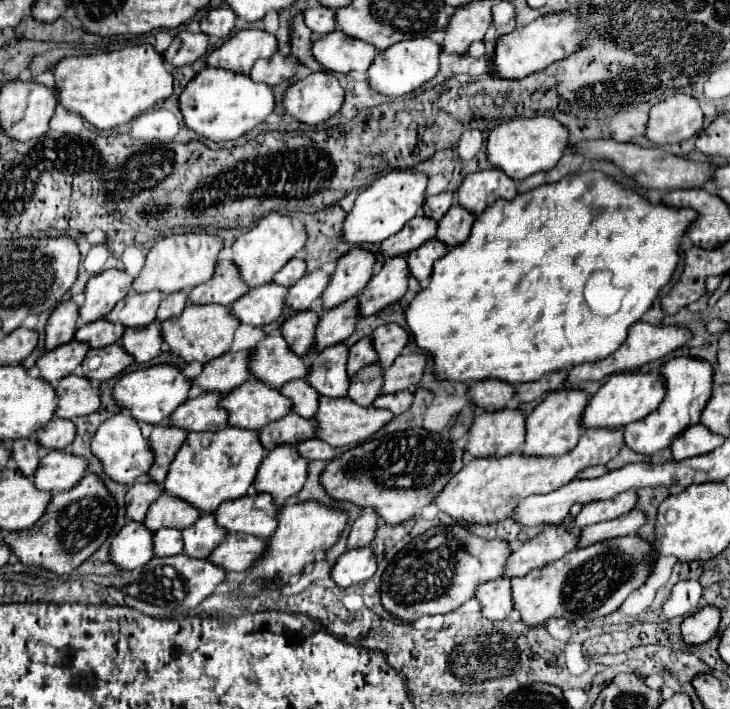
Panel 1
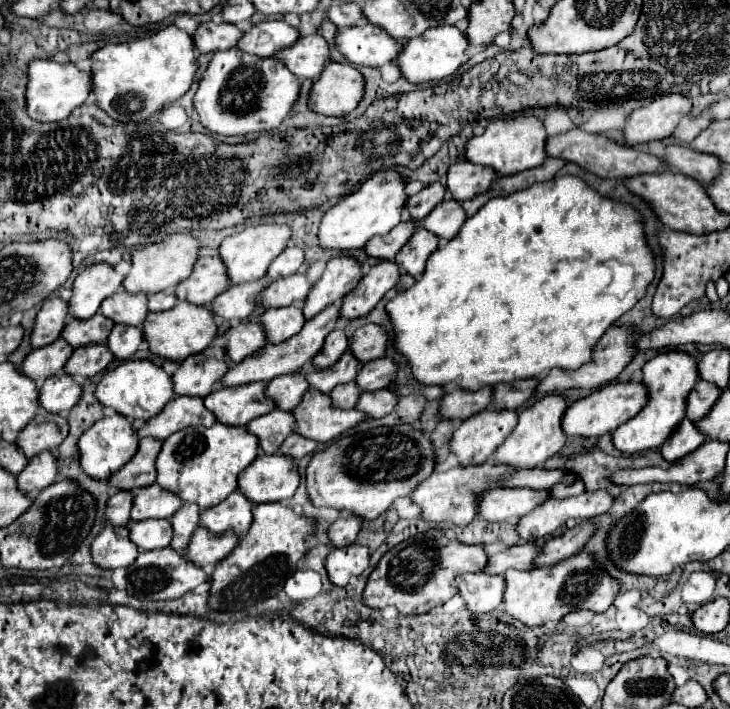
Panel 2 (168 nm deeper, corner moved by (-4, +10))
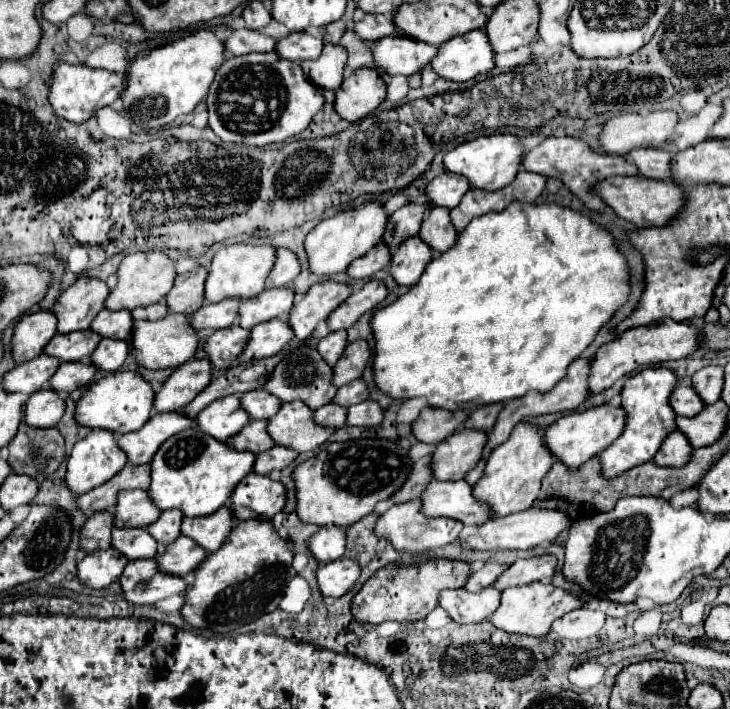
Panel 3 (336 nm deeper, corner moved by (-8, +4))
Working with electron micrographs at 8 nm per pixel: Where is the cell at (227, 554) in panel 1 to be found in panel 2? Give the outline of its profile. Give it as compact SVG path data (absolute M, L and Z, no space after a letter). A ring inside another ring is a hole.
M196 529L190 537L188 547L182 553L186 553L190 561L196 561L198 567L210 573L216 567L216 563L236 547L236 543L238 543L238 537L232 531L224 535L214 535L206 529Z

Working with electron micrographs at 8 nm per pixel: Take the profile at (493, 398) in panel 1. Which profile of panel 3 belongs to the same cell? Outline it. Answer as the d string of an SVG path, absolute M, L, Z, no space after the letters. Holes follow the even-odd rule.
M426 407L412 423L412 431L418 441L436 445L458 431L468 417L470 411L446 411L440 407Z

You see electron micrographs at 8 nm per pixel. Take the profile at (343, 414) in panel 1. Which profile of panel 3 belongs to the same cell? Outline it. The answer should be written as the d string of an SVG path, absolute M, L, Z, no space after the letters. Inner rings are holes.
M292 401L282 403L278 415L268 421L268 431L276 445L284 445L298 453L304 453L324 445L336 429L318 425L314 421L314 409L310 409L306 403Z

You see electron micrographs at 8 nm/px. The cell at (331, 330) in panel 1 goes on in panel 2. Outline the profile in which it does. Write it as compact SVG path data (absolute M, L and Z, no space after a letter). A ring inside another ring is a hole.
M330 305L326 307L322 313L314 315L310 321L306 321L306 325L302 327L300 333L296 333L294 337L278 343L278 345L266 345L266 349L262 349L262 353L254 353L254 357L246 357L246 361L240 361L238 365L230 367L228 373L222 377L220 385L222 387L238 387L238 385L246 385L246 383L268 383L278 375L288 375L288 373L296 373L298 369L302 369L304 365L308 365L312 361L312 357L322 349L326 335L336 327L338 321L338 305Z

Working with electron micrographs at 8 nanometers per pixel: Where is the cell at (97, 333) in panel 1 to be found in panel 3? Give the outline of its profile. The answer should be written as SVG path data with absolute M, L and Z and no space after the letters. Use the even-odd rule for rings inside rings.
M72 331L72 333L58 333L50 343L46 345L46 353L58 357L60 361L88 361L92 357L92 351L98 347L102 337L92 331Z

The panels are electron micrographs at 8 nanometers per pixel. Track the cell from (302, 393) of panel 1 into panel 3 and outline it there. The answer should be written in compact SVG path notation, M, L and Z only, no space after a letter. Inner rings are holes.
M248 391L240 399L242 399L242 407L248 409L252 419L268 421L282 407L282 401L278 397L274 397L274 395L270 395L268 391Z

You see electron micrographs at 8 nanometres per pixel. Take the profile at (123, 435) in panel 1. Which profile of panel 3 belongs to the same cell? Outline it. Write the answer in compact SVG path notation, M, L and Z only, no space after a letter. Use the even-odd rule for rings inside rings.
M94 429L90 431L84 439L80 439L70 457L68 457L68 471L66 471L66 483L72 489L72 493L82 495L102 483L106 483L108 479L112 479L124 465L126 465L126 453L118 447L114 433L106 431L106 429Z

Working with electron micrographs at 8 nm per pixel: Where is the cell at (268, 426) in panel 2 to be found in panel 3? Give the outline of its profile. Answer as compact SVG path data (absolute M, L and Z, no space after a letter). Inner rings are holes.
M250 421L250 425L246 425L238 435L230 439L230 445L238 451L252 451L254 455L272 449L274 439L266 431L266 425L268 421Z

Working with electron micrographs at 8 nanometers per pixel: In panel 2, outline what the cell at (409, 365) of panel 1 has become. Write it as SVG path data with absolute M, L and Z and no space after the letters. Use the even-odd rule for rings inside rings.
M376 359L376 361L364 363L358 371L356 385L362 391L384 389L394 379L394 371L396 371L396 365L390 359Z

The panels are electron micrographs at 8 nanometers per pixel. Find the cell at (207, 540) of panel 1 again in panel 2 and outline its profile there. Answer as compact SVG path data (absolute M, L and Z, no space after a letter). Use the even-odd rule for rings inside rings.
M182 505L178 509L178 513L174 513L174 517L170 519L172 523L172 529L174 529L174 535L172 535L172 541L170 541L170 547L174 551L180 551L180 549L186 549L188 541L190 541L190 535L194 533L194 529L198 529L198 505Z

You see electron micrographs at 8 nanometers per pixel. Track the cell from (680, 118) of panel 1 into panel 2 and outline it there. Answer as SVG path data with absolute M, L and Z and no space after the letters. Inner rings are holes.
M670 93L654 99L650 105L634 109L626 125L622 127L626 145L640 145L650 143L654 139L670 137L680 123L692 109L692 101L680 93Z

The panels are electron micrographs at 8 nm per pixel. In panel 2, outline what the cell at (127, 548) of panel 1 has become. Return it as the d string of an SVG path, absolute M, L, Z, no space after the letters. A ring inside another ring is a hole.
M106 527L90 545L92 563L100 569L118 569L128 567L138 557L136 545L128 537L126 527Z

